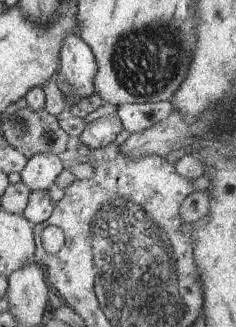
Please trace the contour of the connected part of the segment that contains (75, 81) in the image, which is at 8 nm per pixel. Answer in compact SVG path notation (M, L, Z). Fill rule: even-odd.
M67 34L60 52L60 69L54 81L65 101L79 101L95 93L93 80L97 74L97 60L79 34Z

